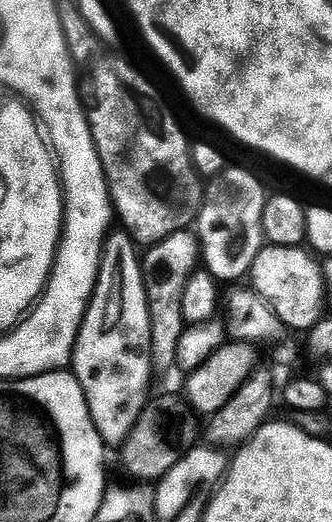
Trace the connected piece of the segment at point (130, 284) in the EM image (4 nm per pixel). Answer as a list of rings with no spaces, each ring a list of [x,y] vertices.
[[[117,230],[105,242],[97,287],[81,322],[71,364],[73,376],[87,397],[91,419],[109,449],[124,447],[150,402],[149,382],[155,376],[143,255],[128,231]]]

